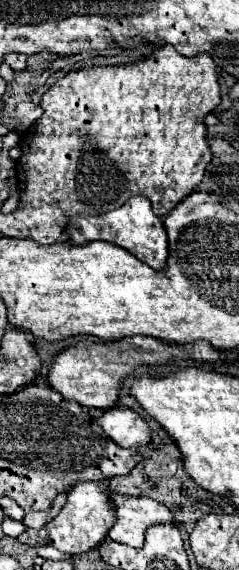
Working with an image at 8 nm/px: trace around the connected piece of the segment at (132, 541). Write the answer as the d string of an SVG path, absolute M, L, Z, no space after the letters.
M113 494L113 504L117 508L117 522L109 530L109 538L119 544L141 548L147 528L155 524L175 524L173 512L151 498L123 498Z

